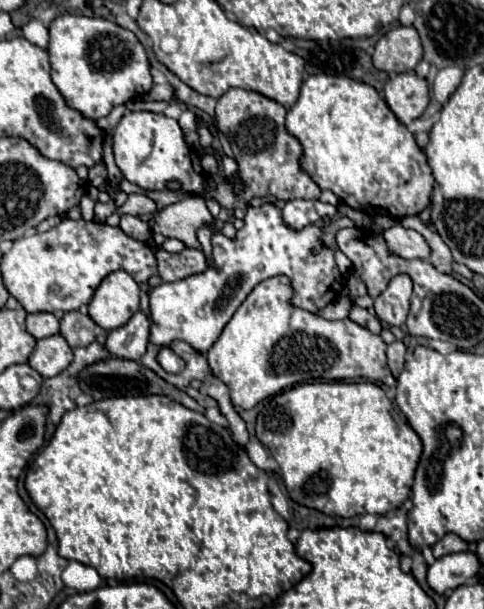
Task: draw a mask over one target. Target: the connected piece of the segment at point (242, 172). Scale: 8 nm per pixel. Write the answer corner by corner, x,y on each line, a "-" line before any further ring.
230,89
228,93
224,93
216,105
216,123
232,145
234,159
238,163
238,175
244,183
244,189
242,193
234,193
232,183
225,183
222,174
214,174
206,178
206,188
200,193
200,197
216,199
220,207
228,211
248,209
248,201
254,197
272,195
280,201
318,199
320,187
302,169
302,145
294,135
286,131
284,117
286,109
278,101
272,101
262,93
244,89

